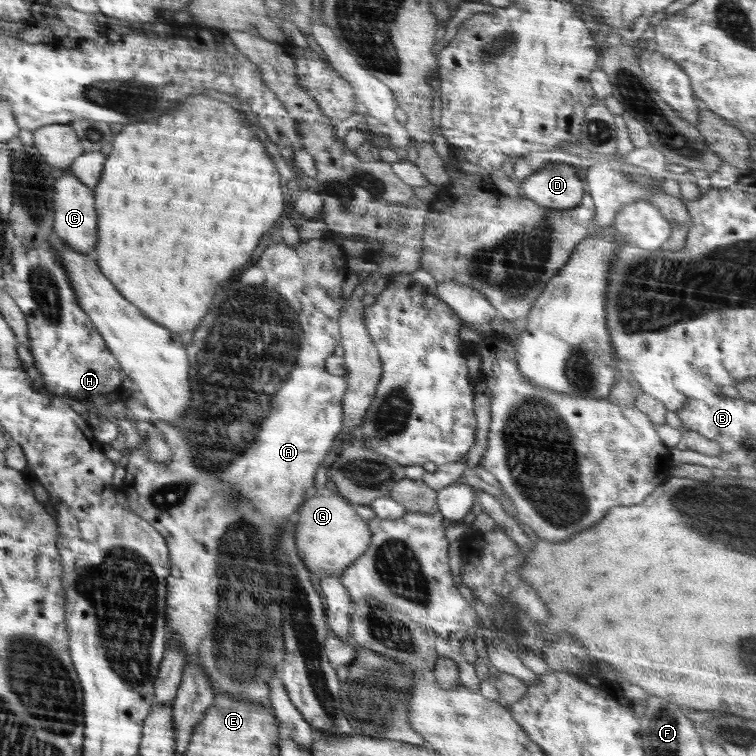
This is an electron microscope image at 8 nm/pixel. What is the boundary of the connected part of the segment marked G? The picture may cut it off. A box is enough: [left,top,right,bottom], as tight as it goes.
[294,492,372,578]

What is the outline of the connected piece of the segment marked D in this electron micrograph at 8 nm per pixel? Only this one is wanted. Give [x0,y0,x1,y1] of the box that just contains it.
[519,162,585,208]

